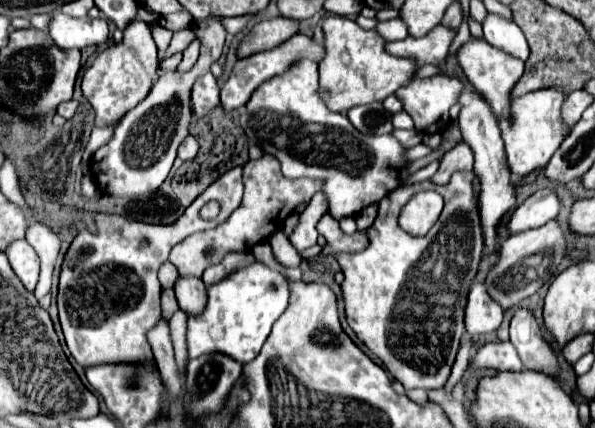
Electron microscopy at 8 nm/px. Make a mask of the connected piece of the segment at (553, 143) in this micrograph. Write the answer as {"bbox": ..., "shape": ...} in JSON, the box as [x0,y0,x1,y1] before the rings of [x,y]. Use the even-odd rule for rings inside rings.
{"bbox":[499,90,569,176],"shape":[[[537,90],[531,94],[525,94],[521,98],[513,98],[507,116],[499,116],[499,128],[505,144],[507,154],[507,166],[511,174],[525,176],[533,172],[535,168],[541,168],[549,162],[549,158],[555,154],[555,150],[561,146],[565,136],[569,134],[569,128],[563,124],[559,112],[561,104],[565,100],[565,94],[559,90]]]}

